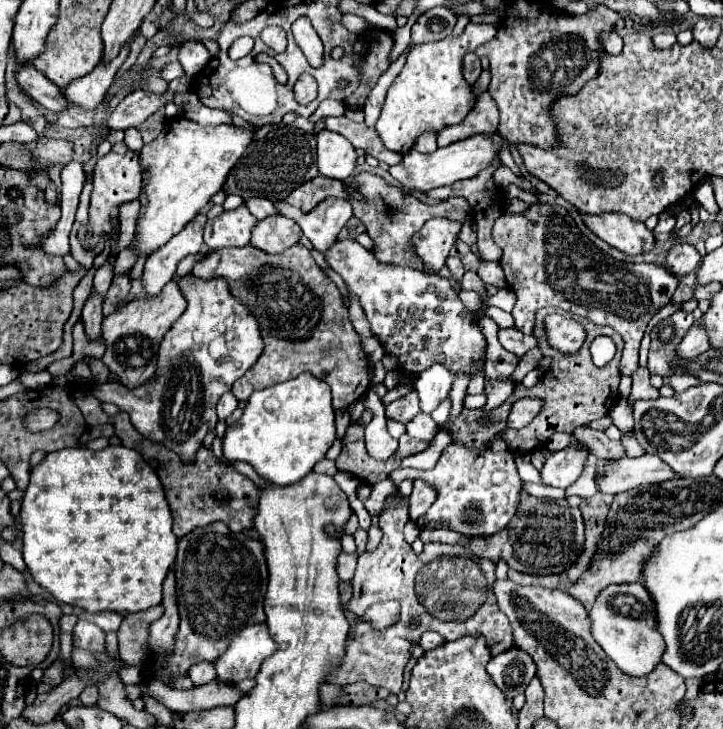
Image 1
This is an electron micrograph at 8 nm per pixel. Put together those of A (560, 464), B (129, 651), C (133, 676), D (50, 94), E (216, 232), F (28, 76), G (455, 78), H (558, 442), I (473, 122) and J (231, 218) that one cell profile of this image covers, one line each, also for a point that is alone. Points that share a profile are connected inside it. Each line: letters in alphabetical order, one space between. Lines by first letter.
A
B
C
D F
E J
G
H
I

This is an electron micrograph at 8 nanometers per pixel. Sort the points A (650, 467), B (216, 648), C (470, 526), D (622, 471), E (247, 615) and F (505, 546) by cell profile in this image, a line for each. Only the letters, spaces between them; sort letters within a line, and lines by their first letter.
A D
B E
C
F

